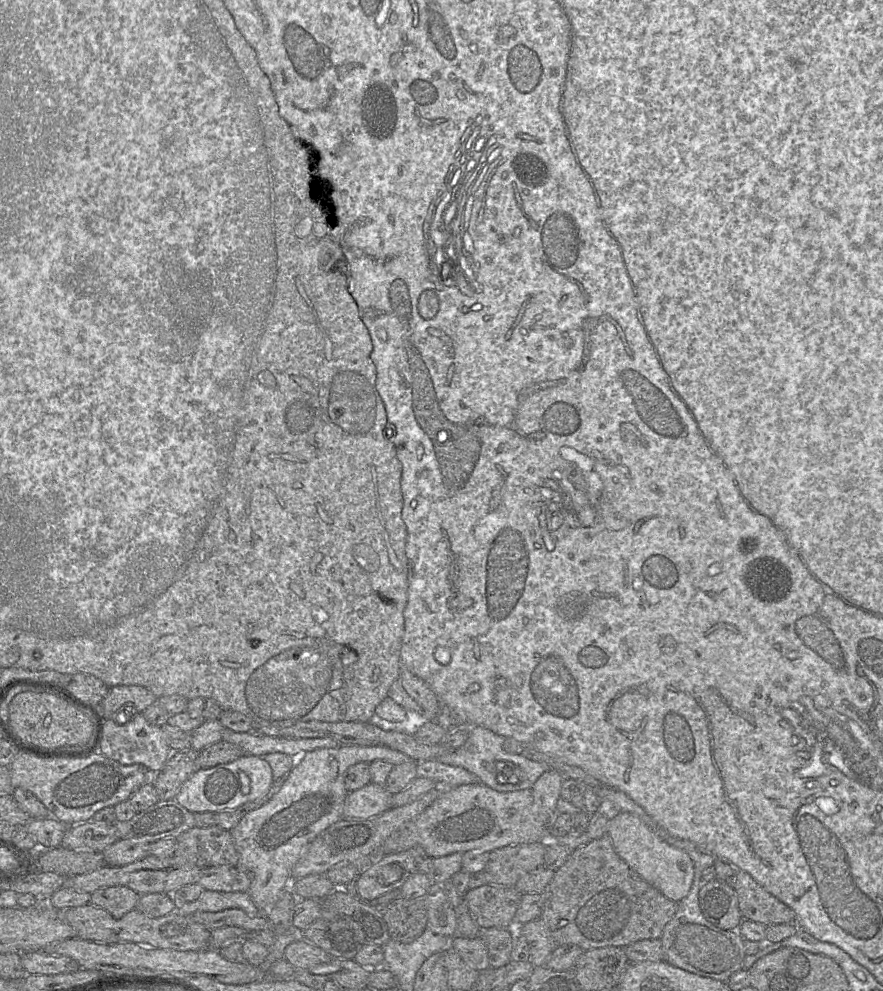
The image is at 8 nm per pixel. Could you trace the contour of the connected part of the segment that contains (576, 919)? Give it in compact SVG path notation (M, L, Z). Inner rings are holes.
M607 833L571 851L541 897L540 919L547 925L556 947L575 945L583 951L605 947L625 948L641 940L659 939L678 909L678 902L665 897L617 855Z

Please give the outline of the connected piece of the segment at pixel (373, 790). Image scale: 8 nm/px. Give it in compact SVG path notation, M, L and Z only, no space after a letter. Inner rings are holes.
M369 783L348 793L343 807L342 817L347 819L369 819L391 808L392 794L385 785Z

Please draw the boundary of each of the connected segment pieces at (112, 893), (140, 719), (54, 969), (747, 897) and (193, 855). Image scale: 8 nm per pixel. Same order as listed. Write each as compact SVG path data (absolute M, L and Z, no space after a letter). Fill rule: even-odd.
M126 886L104 887L91 894L91 904L121 918L136 908L140 895Z
M121 713L105 722L99 752L123 765L142 764L157 773L173 751L164 740L161 727L149 723L142 713Z
M30 951L23 954L22 965L28 975L61 974L81 969L78 962L71 957L45 951Z
M737 871L734 890L744 919L772 926L796 922L795 912L757 883L750 874Z
M213 825L192 827L177 839L173 855L183 857L200 868L212 866L237 866L236 851L231 832Z

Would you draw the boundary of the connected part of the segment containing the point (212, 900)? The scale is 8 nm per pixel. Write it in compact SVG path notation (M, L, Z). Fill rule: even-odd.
M205 890L198 900L184 903L176 911L181 915L193 915L197 912L218 912L229 908L242 909L251 917L260 915L258 907L248 892L211 890Z

